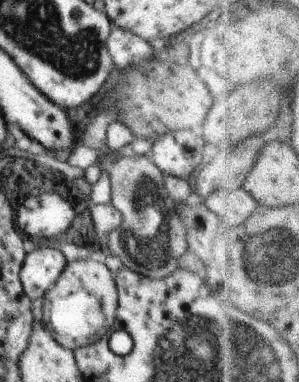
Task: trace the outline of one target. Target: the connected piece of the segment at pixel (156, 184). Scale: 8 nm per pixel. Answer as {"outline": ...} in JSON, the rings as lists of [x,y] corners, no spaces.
{"outline":[[[151,154],[122,157],[109,170],[112,190],[110,204],[120,211],[123,218],[121,227],[109,234],[108,245],[111,254],[118,256],[124,267],[153,279],[161,279],[172,274],[179,267],[178,258],[189,250],[186,244],[186,227],[176,208],[172,207],[173,202],[162,191],[165,185],[164,176],[164,172],[156,166]]]}

